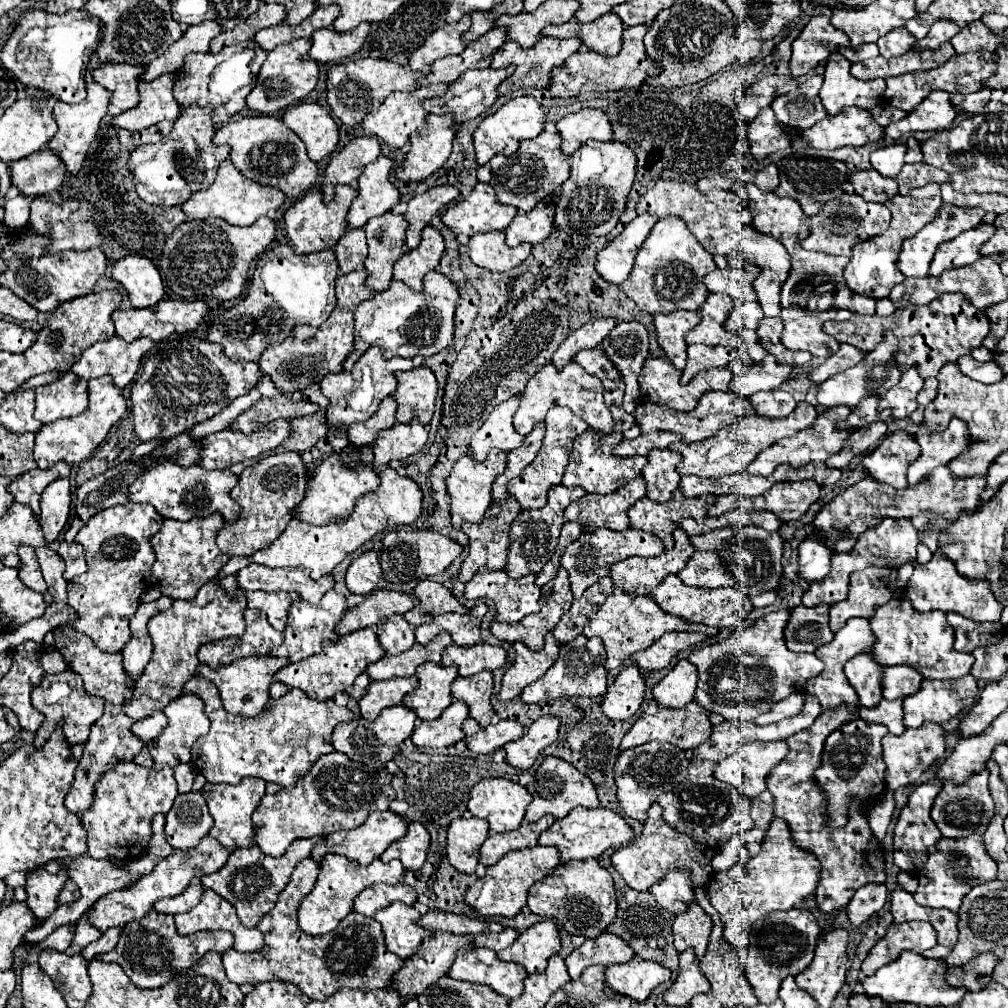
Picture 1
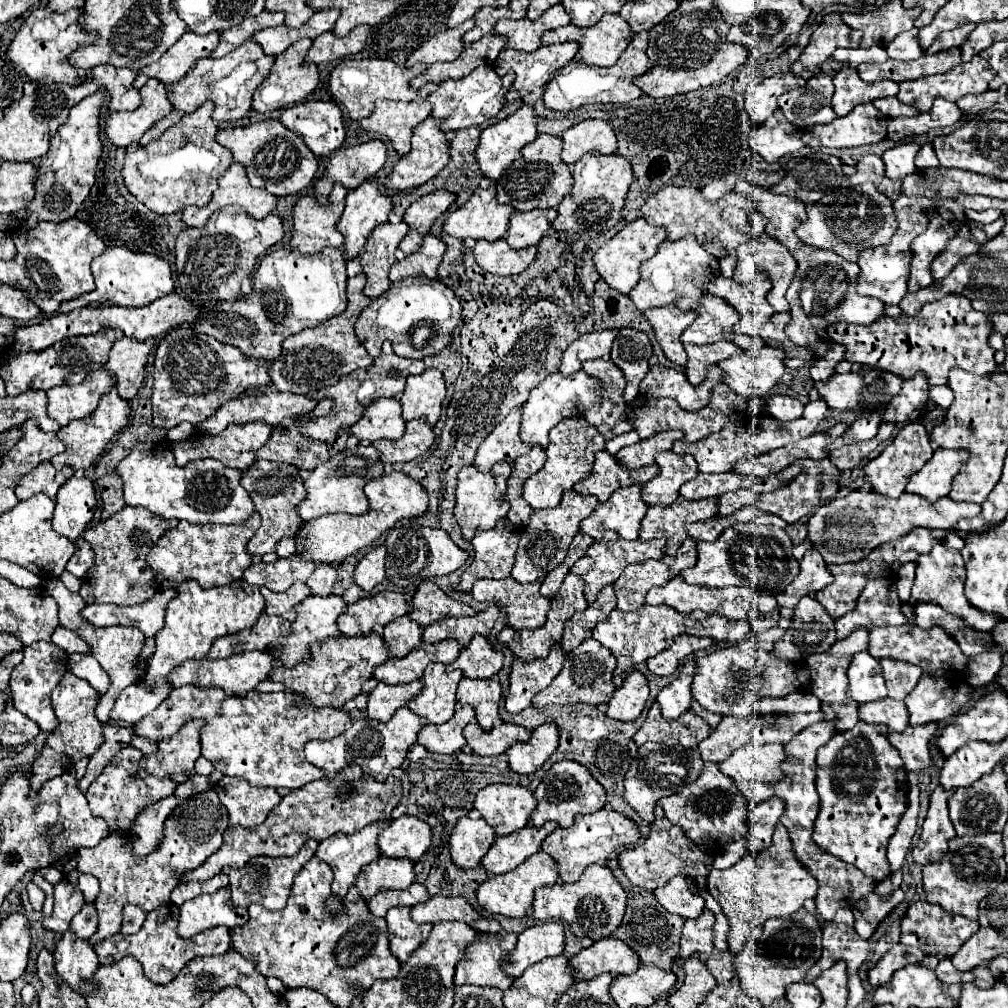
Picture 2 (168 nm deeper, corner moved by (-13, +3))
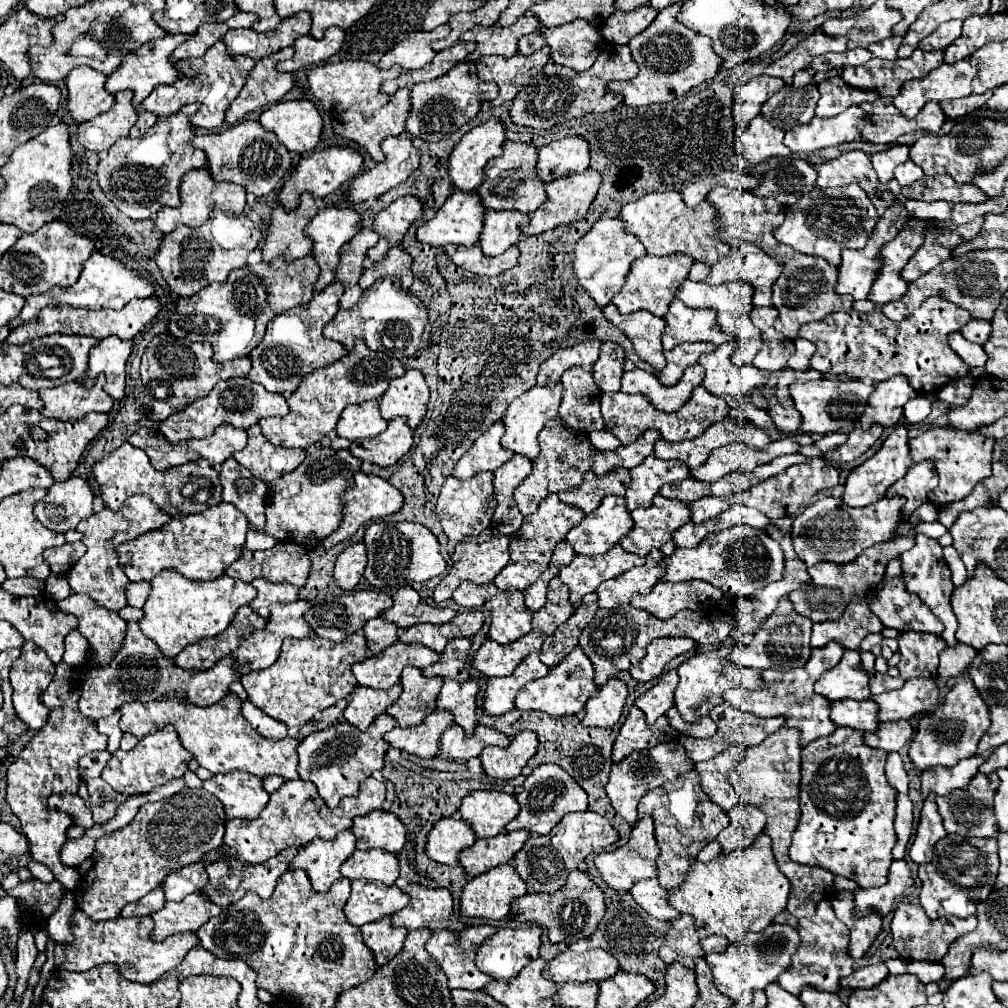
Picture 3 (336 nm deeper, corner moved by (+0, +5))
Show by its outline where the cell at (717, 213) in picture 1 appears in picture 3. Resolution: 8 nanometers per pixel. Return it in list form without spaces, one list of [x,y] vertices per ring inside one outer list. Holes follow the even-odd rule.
[[[671,190],[671,192],[651,192],[645,194],[643,198],[629,202],[621,214],[625,220],[625,230],[629,230],[631,234],[635,234],[643,246],[647,248],[647,254],[655,254],[655,256],[667,256],[673,252],[683,252],[693,256],[693,260],[697,262],[707,262],[707,264],[715,264],[717,258],[723,258],[725,254],[729,254],[731,246],[719,238],[715,238],[717,234],[717,226],[719,226],[719,216],[717,210],[711,202],[703,200],[699,206],[689,208],[681,194]]]

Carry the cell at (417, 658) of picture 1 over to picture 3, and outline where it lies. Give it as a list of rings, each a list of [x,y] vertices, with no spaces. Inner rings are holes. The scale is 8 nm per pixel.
[[[395,642],[393,646],[385,648],[381,654],[353,664],[351,670],[361,686],[391,688],[399,684],[401,670],[405,666],[427,668],[429,664],[435,664],[437,660],[439,660],[439,654],[431,648],[425,648],[421,644]]]

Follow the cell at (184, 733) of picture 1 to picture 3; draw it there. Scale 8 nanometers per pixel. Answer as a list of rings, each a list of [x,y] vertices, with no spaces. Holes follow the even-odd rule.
[[[167,724],[163,730],[157,730],[155,734],[143,736],[133,750],[129,752],[117,750],[107,762],[101,778],[119,794],[125,794],[125,796],[145,794],[157,786],[171,782],[173,778],[181,778],[187,772],[187,762],[191,758],[193,756],[181,746],[177,730],[171,724]]]

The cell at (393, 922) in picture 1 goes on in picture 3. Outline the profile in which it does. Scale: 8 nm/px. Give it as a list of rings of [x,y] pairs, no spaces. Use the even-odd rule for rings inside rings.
[[[391,916],[381,918],[379,922],[369,922],[361,926],[363,940],[371,948],[377,966],[387,964],[391,958],[395,958],[401,948],[403,940],[407,936],[407,928],[395,928],[391,924]]]

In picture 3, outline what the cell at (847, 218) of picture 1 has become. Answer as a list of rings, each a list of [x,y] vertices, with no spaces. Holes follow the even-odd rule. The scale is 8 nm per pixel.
[[[859,184],[843,188],[813,188],[809,206],[791,206],[785,212],[785,222],[775,230],[775,238],[803,254],[823,256],[833,266],[841,262],[841,250],[865,248],[879,216],[873,202]]]

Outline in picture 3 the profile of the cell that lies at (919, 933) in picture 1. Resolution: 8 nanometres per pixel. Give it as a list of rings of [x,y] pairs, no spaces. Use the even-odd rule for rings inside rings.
[[[885,962],[863,966],[863,968],[857,968],[853,974],[849,974],[847,978],[843,978],[841,980],[841,988],[851,988],[851,990],[873,988],[887,976],[889,976],[889,970],[887,970]]]

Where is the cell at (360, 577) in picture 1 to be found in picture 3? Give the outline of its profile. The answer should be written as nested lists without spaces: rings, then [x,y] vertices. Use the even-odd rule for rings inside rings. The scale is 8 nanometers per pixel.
[[[357,542],[339,554],[333,576],[343,590],[353,590],[359,584],[365,566],[367,566],[367,548],[363,542]]]

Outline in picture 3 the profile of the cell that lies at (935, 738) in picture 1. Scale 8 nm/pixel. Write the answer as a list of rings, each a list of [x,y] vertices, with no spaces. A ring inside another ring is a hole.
[[[881,722],[877,732],[865,732],[865,744],[881,748],[885,752],[899,752],[911,738],[915,730],[905,722]]]

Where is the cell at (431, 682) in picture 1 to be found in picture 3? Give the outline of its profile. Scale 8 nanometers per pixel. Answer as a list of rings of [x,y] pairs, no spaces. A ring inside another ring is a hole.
[[[407,666],[401,672],[401,686],[403,692],[393,702],[393,706],[389,706],[387,714],[391,714],[399,726],[421,724],[435,710],[435,698],[439,696],[443,678],[427,678],[419,668]]]

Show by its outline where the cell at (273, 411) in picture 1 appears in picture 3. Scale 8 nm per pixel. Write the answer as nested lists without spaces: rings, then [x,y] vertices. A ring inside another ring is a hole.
[[[229,378],[225,382],[219,382],[205,398],[197,398],[193,404],[189,404],[187,410],[163,420],[159,424],[159,430],[165,434],[169,442],[179,442],[191,438],[207,438],[223,422],[229,422],[235,428],[249,428],[257,424],[261,418],[285,414],[289,414],[289,406],[281,394],[271,394],[261,384],[255,384],[249,378]]]

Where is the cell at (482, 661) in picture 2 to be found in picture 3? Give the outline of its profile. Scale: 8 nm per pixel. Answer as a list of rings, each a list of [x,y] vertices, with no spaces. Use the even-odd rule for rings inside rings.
[[[453,638],[453,642],[445,646],[441,660],[427,666],[423,674],[425,676],[443,676],[443,678],[451,678],[457,682],[469,680],[469,668],[467,668],[469,646],[471,642],[467,638]]]

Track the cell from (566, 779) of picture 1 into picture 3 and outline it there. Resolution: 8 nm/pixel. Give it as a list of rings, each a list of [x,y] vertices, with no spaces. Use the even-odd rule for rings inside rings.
[[[555,764],[537,766],[527,776],[527,780],[523,784],[523,792],[517,794],[517,802],[521,806],[521,812],[515,820],[511,820],[505,826],[505,830],[509,830],[509,832],[527,830],[527,832],[535,832],[535,834],[549,834],[565,814],[577,812],[577,810],[587,810],[585,790],[561,766],[555,766]]]

